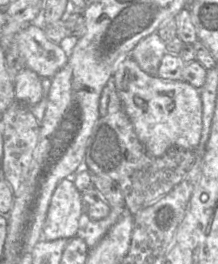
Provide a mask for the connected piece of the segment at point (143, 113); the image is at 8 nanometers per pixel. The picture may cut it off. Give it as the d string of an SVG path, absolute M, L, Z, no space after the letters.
M128 55L120 60L112 84L147 153L163 156L170 148L194 151L202 132L202 101L199 90L186 81L162 80L145 73Z

